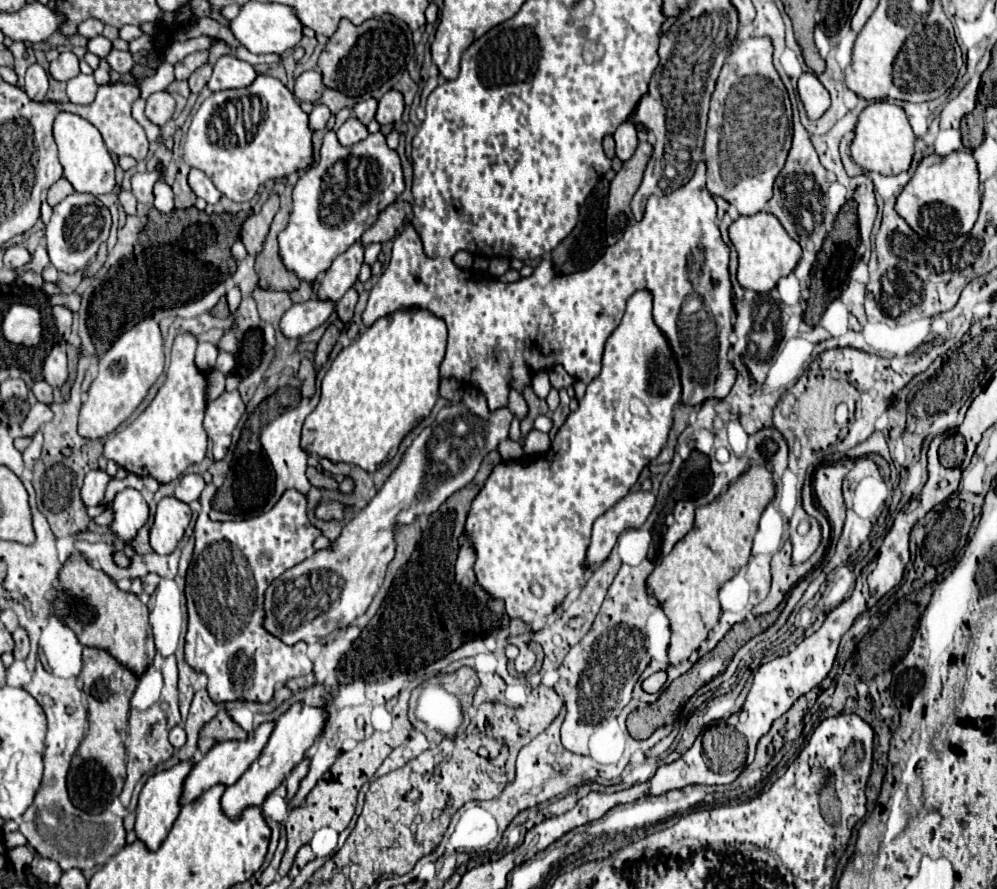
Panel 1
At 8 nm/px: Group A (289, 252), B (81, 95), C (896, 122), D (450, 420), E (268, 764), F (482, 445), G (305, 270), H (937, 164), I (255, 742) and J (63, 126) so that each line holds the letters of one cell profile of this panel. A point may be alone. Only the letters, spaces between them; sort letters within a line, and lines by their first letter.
A G
B
C
D F
E
H
I
J

